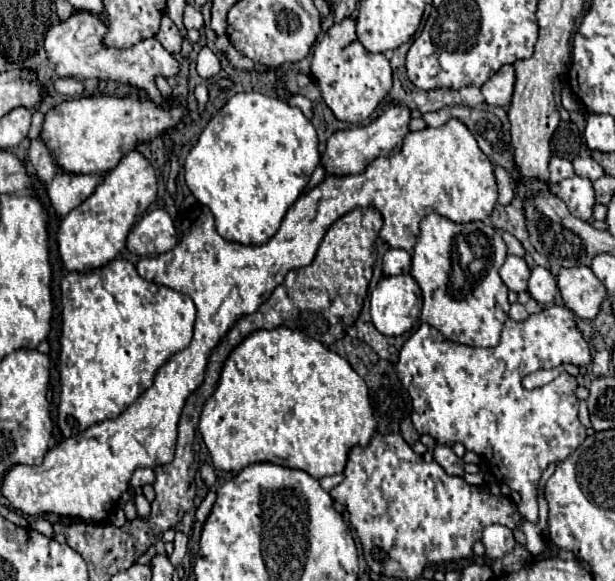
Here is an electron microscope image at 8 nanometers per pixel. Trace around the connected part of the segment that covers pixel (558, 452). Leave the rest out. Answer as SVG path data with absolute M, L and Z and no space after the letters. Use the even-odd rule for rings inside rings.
M552 305L548 309L542 309L540 313L530 315L526 321L508 319L502 329L500 345L492 349L476 349L448 341L438 329L422 323L416 333L404 343L396 373L412 397L412 423L416 431L432 435L440 445L452 447L454 443L462 443L468 451L484 457L496 481L506 483L512 491L520 493L522 501L518 505L518 511L522 513L522 517L530 523L538 523L536 491L540 475L550 463L560 463L576 451L576 447L586 439L586 427L578 419L578 399L574 395L574 389L578 385L576 377L572 377L570 373L560 373L556 379L536 389L526 389L522 385L522 379L540 369L554 369L566 363L580 367L588 365L590 361L590 345L578 331L572 311Z

